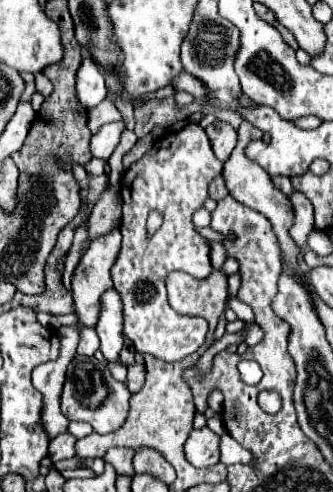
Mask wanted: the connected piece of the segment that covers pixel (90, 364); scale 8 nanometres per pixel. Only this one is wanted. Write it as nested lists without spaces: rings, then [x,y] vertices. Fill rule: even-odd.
[[[77,354],[67,370],[67,380],[61,394],[61,412],[69,420],[89,422],[97,434],[109,434],[123,426],[123,420],[127,418],[129,412],[129,398],[131,392],[127,384],[113,380],[103,362]]]

